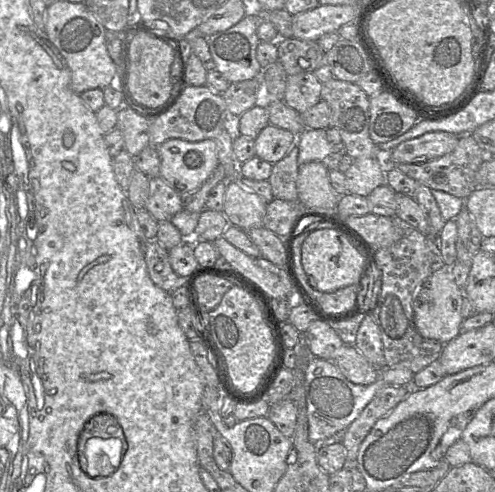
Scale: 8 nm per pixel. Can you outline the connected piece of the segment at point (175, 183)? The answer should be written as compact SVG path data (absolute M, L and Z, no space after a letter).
M168 139L156 146L160 157L160 176L179 194L185 196L201 187L218 166L214 139L189 142L182 139Z

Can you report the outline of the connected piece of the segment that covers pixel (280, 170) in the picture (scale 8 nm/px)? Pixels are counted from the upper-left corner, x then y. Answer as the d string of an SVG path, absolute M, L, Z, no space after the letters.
M296 143L281 160L272 164L268 181L275 199L298 201L296 188L298 167L298 147Z

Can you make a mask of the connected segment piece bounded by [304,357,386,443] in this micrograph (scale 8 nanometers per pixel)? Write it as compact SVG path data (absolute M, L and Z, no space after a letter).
M311 358L304 372L309 440L314 443L344 432L359 417L375 394L386 386L380 373L381 371L374 383L358 385L350 382L333 361Z

